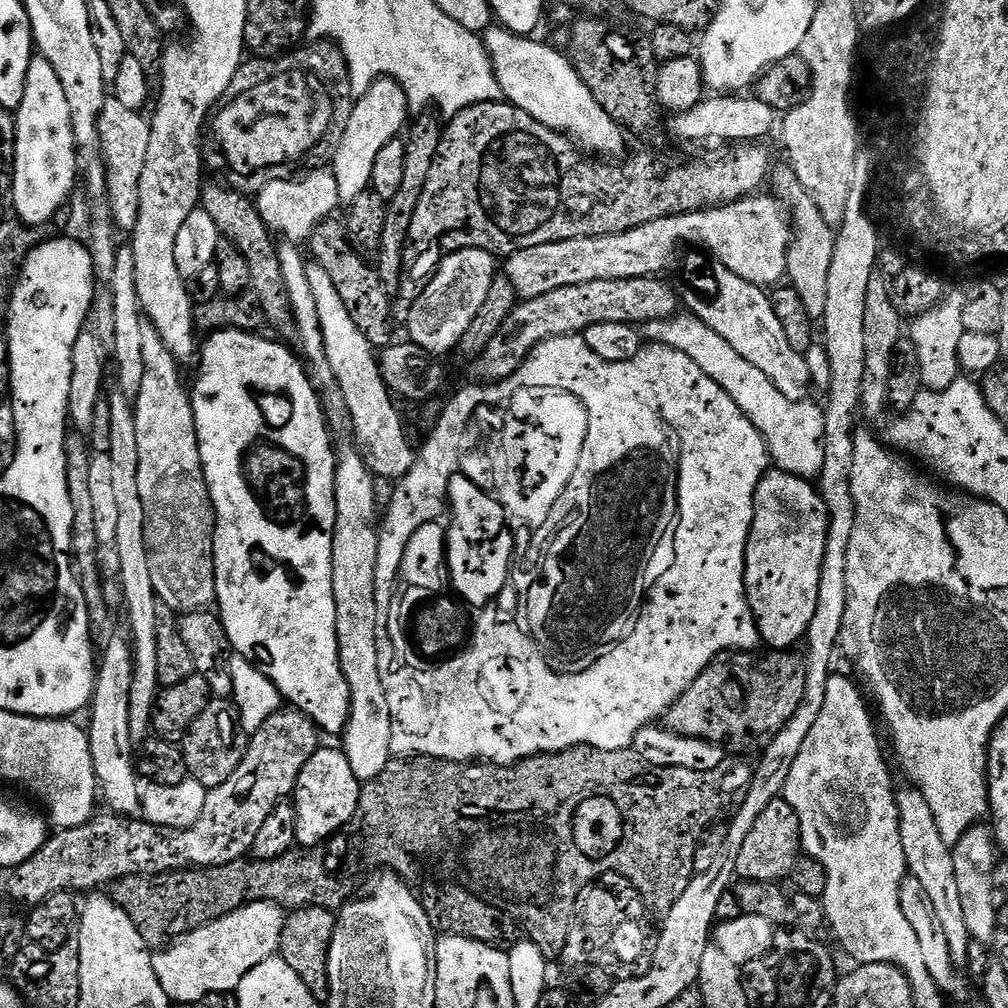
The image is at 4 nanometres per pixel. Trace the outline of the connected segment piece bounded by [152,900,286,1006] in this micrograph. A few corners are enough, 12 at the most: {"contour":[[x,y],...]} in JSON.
{"contour":[[247,904],[159,949],[154,974],[190,1006],[235,993],[279,953],[285,909]]}

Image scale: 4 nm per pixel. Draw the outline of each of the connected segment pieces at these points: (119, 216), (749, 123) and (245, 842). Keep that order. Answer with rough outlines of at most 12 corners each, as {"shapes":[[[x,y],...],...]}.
{"shapes":[[[114,98],[100,115],[110,219],[136,227],[152,125]],[[712,94],[671,117],[680,140],[760,142],[778,114],[748,94]],[[281,707],[189,828],[97,814],[8,876],[35,906],[243,860],[321,747]]]}

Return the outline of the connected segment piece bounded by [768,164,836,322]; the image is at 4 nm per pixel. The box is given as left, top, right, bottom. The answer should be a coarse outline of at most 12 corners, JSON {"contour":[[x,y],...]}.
{"contour":[[787,165],[769,175],[793,221],[787,283],[826,314],[836,232]]}

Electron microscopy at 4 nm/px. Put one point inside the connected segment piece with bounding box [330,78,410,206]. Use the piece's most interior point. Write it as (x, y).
(378, 117)

